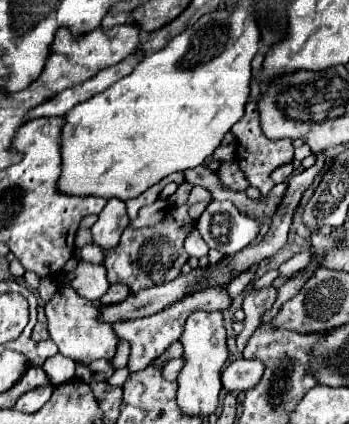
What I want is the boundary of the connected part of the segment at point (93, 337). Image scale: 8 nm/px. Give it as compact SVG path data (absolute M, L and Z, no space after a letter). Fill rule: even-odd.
M63 286L57 294L47 302L47 320L49 320L49 336L57 344L59 352L75 362L93 362L99 358L111 360L119 346L119 336L113 332L111 324L101 324L97 320L97 304L81 298L75 290Z

